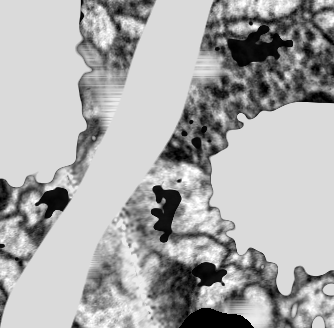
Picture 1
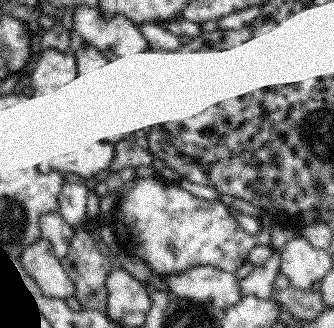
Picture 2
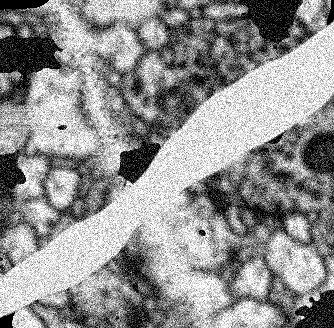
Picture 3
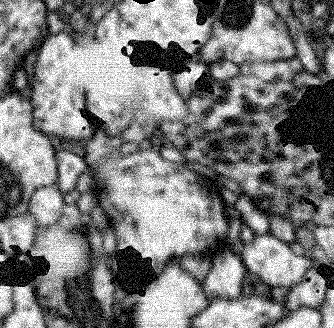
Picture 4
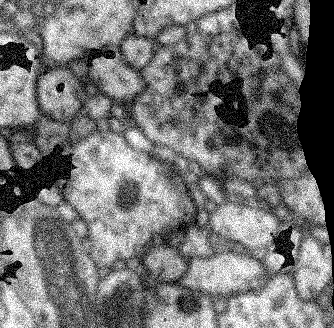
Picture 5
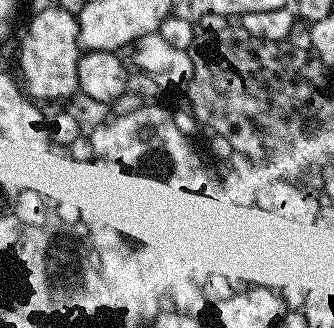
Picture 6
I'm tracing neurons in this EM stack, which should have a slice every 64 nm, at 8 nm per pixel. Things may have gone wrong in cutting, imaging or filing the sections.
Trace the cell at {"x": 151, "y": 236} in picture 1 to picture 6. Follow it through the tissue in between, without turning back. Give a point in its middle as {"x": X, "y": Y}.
{"x": 186, "y": 298}

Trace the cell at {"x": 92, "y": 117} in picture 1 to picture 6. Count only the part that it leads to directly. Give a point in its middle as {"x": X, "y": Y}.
{"x": 88, "y": 113}

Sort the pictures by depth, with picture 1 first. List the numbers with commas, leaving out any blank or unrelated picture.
1, 2, 3, 4, 5, 6

